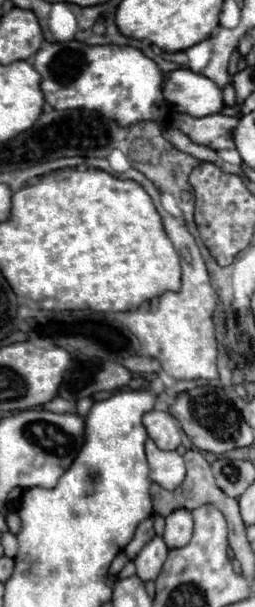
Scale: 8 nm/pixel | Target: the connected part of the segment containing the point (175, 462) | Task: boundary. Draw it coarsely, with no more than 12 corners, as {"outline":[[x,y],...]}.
{"outline":[[149,438],[149,478],[175,490],[185,476],[179,452],[165,452]]}

